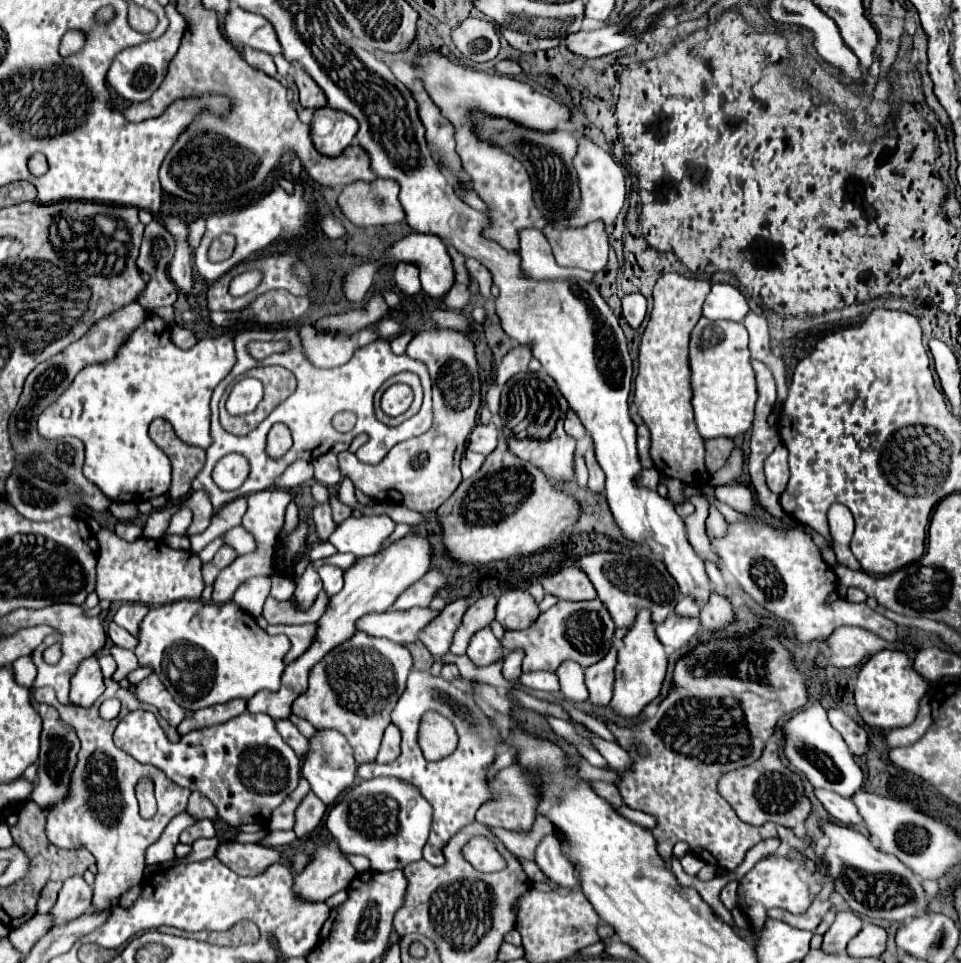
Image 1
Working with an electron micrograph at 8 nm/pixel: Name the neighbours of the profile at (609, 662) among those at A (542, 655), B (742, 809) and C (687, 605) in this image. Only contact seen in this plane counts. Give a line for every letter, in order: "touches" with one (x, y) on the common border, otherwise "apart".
A: touches (599, 659)
B: apart
C: apart

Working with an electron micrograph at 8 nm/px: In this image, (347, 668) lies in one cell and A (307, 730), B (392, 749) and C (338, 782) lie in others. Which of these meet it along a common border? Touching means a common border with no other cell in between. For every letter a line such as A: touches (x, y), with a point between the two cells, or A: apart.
A: touches (304, 719)
B: touches (381, 741)
C: touches (344, 737)

